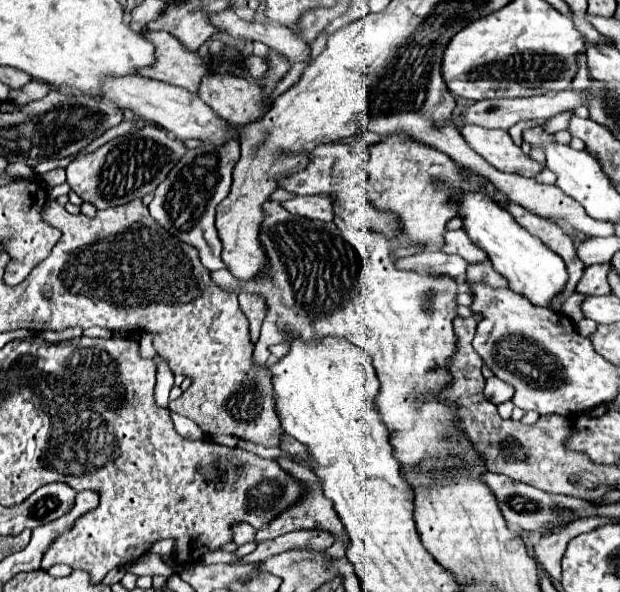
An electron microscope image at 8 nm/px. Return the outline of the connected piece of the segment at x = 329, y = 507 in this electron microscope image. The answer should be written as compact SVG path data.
M277 458L277 464L303 486L303 494L301 494L301 500L297 500L297 504L289 506L289 510L285 510L279 516L275 516L269 524L265 524L265 528L259 528L255 532L255 542L259 544L263 540L271 540L271 538L287 534L291 530L303 530L303 528L329 530L341 540L343 538L343 524L341 524L337 512L333 510L333 504L329 504L329 500L325 500L325 494L321 492L321 484L317 484L317 480L313 480L313 472L309 472L309 468L303 468L303 466L299 466L299 464L291 462L291 460L285 460L285 458Z

